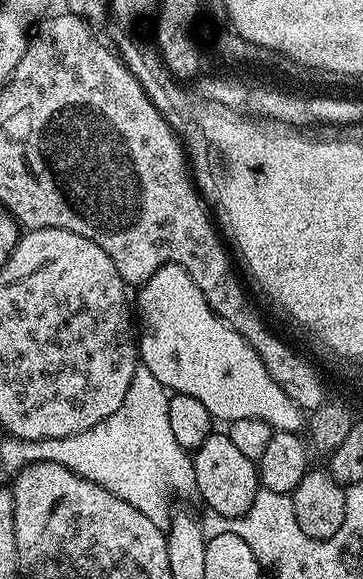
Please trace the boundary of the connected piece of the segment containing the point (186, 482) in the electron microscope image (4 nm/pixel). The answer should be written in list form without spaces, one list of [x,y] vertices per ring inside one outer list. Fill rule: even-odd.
[[[145,368],[136,369],[133,380],[129,384],[129,392],[125,392],[125,400],[113,416],[101,420],[93,428],[73,435],[72,438],[53,438],[38,447],[38,457],[45,462],[56,462],[80,474],[90,482],[105,488],[113,496],[125,500],[125,504],[133,504],[141,516],[149,516],[157,528],[166,531],[171,525],[171,494],[187,494],[195,490],[195,463],[192,455],[177,444],[169,425],[169,400],[171,394],[166,386]]]

